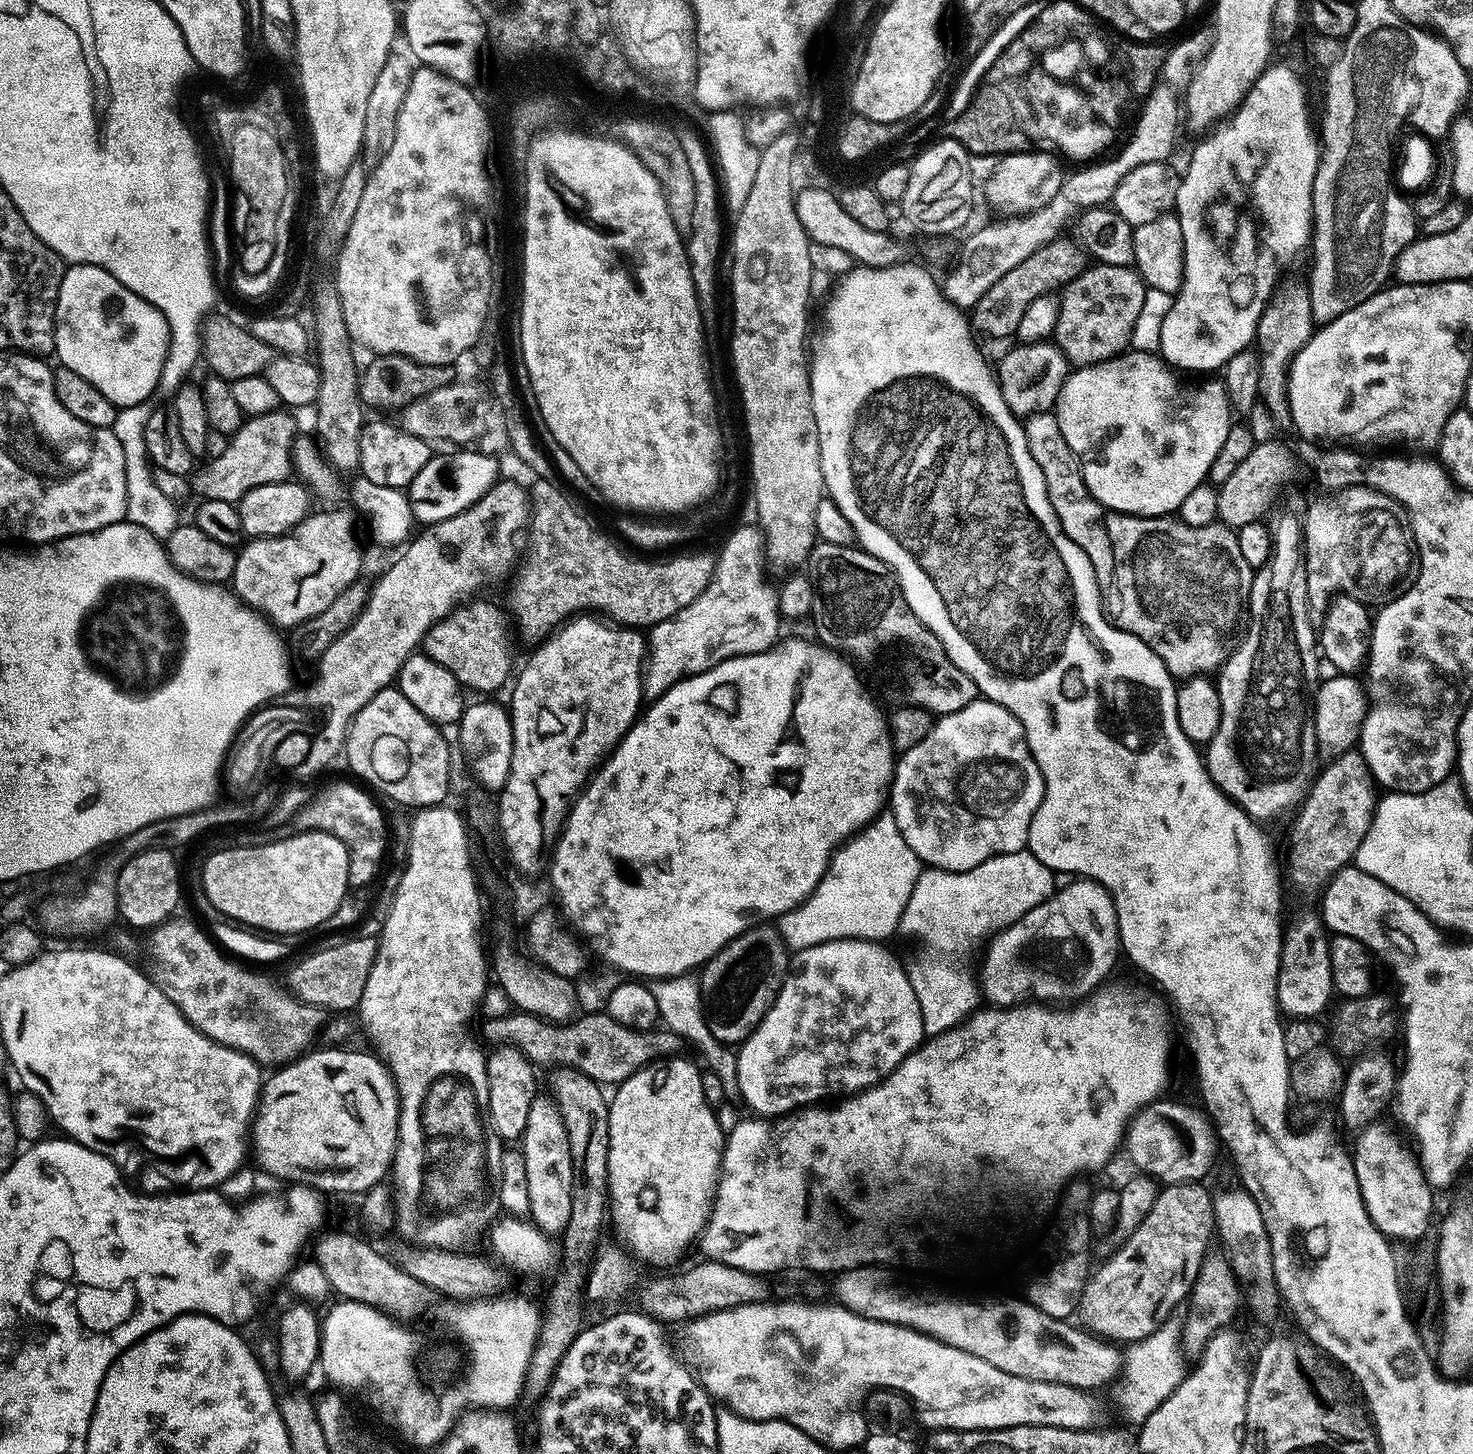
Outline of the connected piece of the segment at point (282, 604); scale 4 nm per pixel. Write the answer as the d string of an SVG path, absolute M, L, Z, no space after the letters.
M315 511L300 527L283 536L249 539L239 549L230 579L231 591L238 597L240 604L267 618L280 630L293 630L322 614L343 591L360 580L360 544L352 529L353 513L349 512Z

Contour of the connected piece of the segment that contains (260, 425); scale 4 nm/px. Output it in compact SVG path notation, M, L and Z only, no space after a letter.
M288 410L247 417L238 431L231 433L226 454L211 457L205 468L197 467L191 477L191 491L206 500L221 500L236 504L254 486L277 484L293 475L293 453L296 440L296 420Z

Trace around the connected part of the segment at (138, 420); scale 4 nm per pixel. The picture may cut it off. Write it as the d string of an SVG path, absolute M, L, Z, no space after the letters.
M144 401L119 409L111 430L123 446L126 461L127 514L125 519L129 523L142 526L148 533L154 534L157 539L165 540L180 525L180 518L178 518L177 503L167 498L157 488L152 474L154 468L148 459L145 430L154 408L155 405L151 401Z

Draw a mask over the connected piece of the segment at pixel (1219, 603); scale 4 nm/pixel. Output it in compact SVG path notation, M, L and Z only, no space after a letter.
M1112 514L1107 518L1109 519L1108 525L1105 526L1104 532L1108 535L1108 548L1112 551L1113 564L1112 569L1108 572L1108 580L1112 583L1112 592L1105 591L1103 593L1102 607L1109 621L1124 632L1129 632L1138 638L1142 638L1142 642L1146 642L1150 646L1150 650L1154 650L1154 654L1158 654L1158 658L1162 658L1166 670L1173 678L1191 678L1201 674L1215 673L1223 665L1224 661L1227 660L1228 653L1238 643L1236 635L1241 627L1242 617L1245 615L1248 603L1248 595L1252 589L1254 570L1246 562L1246 558L1242 558L1242 546L1240 545L1239 535L1233 529L1219 522L1202 526L1201 528L1191 528L1179 518L1138 517L1125 516L1123 514Z

